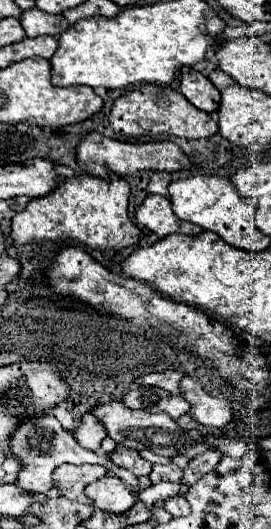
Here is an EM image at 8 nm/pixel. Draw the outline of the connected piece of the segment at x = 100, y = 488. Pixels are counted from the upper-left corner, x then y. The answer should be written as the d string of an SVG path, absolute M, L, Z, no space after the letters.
M106 475L102 479L92 481L84 489L86 497L94 501L94 505L108 513L124 513L126 509L136 503L136 497L128 491L128 487L122 481L116 481L116 477Z

